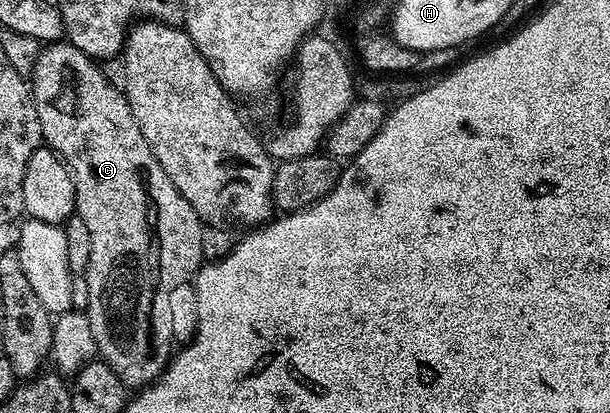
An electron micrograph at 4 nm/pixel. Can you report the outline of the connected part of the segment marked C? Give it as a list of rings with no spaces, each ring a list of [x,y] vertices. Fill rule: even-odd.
[[[50,43],[39,52],[34,64],[34,71],[28,78],[30,95],[34,98],[36,115],[40,119],[43,142],[66,162],[66,166],[69,167],[70,173],[74,176],[74,208],[76,215],[80,219],[84,219],[84,224],[88,226],[88,239],[92,239],[92,251],[88,255],[88,267],[85,275],[88,283],[88,303],[84,312],[87,319],[92,323],[92,335],[96,339],[96,347],[98,348],[97,356],[105,361],[108,367],[112,367],[112,371],[116,371],[116,375],[122,380],[123,385],[137,391],[149,385],[151,381],[155,381],[158,374],[163,370],[158,365],[158,357],[150,357],[150,345],[146,345],[146,297],[150,297],[150,285],[146,285],[146,269],[142,269],[142,253],[146,253],[146,217],[142,217],[142,213],[146,213],[146,205],[150,205],[150,201],[146,201],[146,197],[150,197],[150,193],[158,193],[158,197],[162,197],[162,193],[166,193],[166,197],[174,197],[174,201],[170,201],[170,205],[174,205],[174,217],[182,217],[182,196],[177,187],[168,179],[164,167],[160,167],[148,139],[144,139],[138,121],[132,115],[132,107],[126,102],[125,92],[119,86],[117,89],[102,74],[102,69],[98,66],[101,64],[91,57],[85,48],[77,49],[74,46],[77,44],[66,44],[70,45],[62,46],[62,43]],[[110,292],[119,293],[122,297],[110,297]]]

